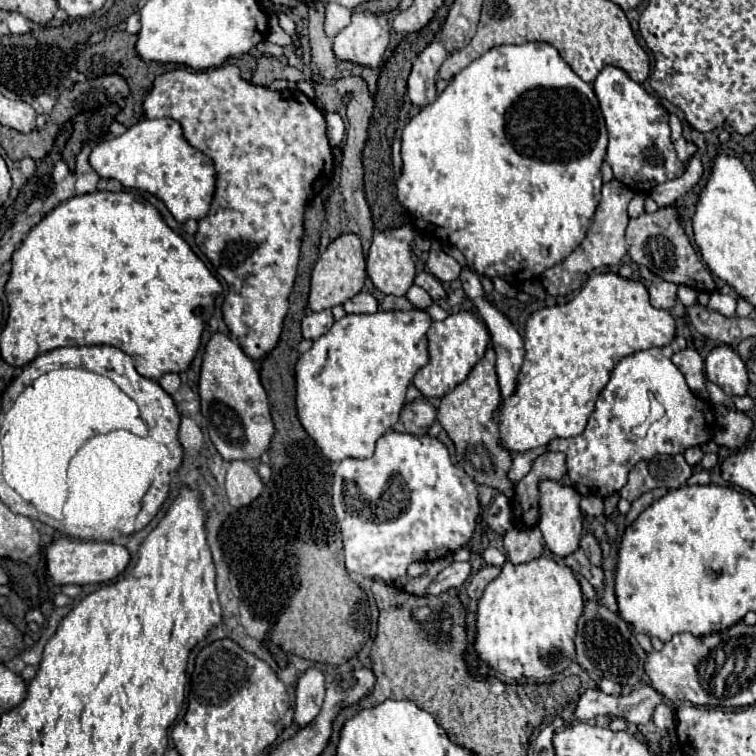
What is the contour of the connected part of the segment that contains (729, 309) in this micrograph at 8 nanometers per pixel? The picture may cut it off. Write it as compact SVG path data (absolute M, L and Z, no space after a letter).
M714 291L708 299L708 305L710 309L722 313L724 317L734 317L736 315L736 299L732 295L722 295L718 291Z

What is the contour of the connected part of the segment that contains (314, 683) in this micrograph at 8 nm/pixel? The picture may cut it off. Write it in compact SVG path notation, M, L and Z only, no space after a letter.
M320 667L306 669L296 685L294 723L306 727L320 713L324 701L324 673Z

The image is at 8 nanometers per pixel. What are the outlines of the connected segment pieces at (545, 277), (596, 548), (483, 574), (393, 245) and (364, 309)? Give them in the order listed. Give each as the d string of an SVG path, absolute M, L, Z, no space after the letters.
M612 179L608 183L604 183L602 187L602 201L598 205L598 211L594 215L594 223L592 227L588 229L584 241L560 263L560 265L554 265L550 269L546 269L542 273L542 285L544 289L554 295L554 297L560 297L560 295L574 295L580 291L582 283L586 281L586 277L594 271L594 269L600 269L600 267L612 267L612 265L620 265L622 257L626 255L628 251L628 245L626 245L626 239L624 239L624 229L628 225L628 213L626 213L626 207L628 203L632 201L634 193L618 179Z
M584 535L582 539L580 539L580 547L584 549L584 553L588 555L588 559L594 563L594 565L602 565L602 551L600 551L600 545L598 545L598 541L596 541L596 537L594 535Z
M488 565L488 567L482 567L472 579L470 579L470 583L468 583L468 597L470 599L480 599L482 597L482 593L484 593L484 589L486 589L486 585L490 583L490 581L494 581L496 577L498 577L498 573L500 573L500 569L498 567L494 567L494 565Z
M411 223L397 229L386 229L374 235L368 251L368 277L384 295L404 295L414 283L414 261L410 255L410 243L417 235Z
M358 293L344 303L346 313L376 313L378 301L370 293Z

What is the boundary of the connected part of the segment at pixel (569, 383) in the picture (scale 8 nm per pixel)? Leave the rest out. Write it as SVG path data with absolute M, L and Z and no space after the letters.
M616 273L592 275L582 291L566 305L544 307L530 315L524 332L524 365L518 375L516 393L504 399L504 405L496 413L500 423L502 443L510 451L528 451L550 443L558 437L580 435L586 427L594 403L608 383L612 369L620 359L650 347L664 347L674 339L676 321L670 311L650 305L648 291L640 279L626 279Z

